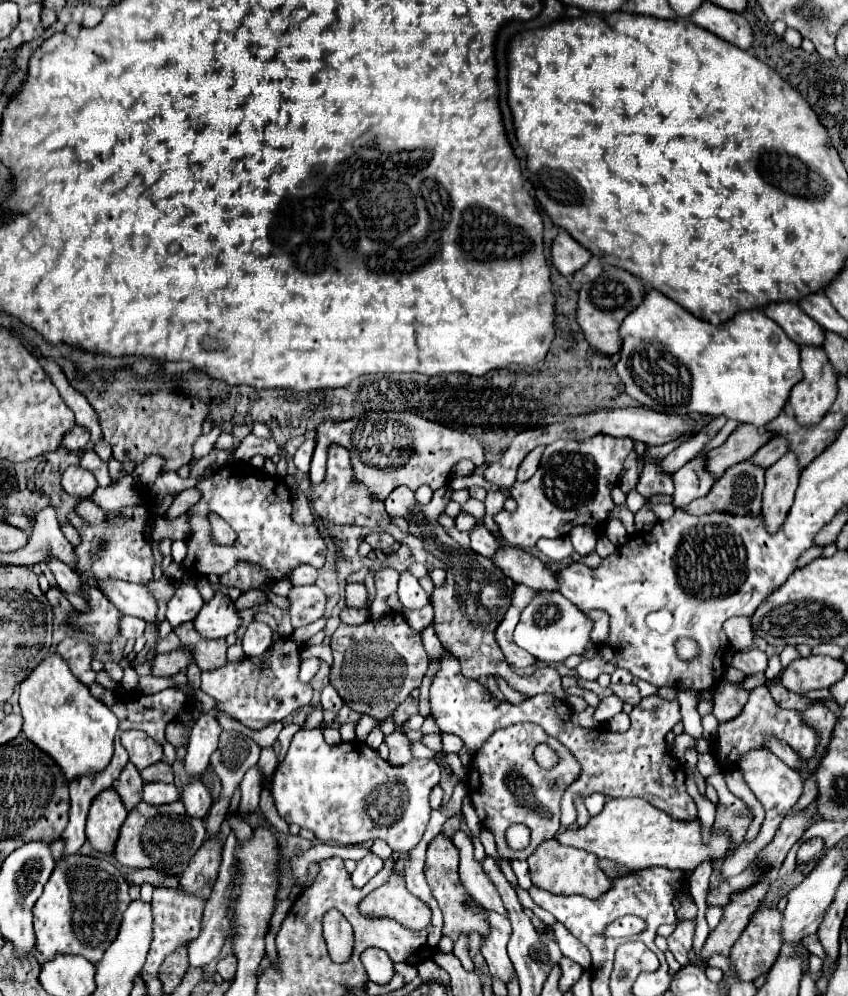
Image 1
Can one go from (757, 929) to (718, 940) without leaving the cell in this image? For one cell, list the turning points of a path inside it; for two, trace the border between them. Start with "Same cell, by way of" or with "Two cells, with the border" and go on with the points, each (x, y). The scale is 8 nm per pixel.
Two cells, with the border (729, 955), (740, 934), (749, 924), (753, 913), (762, 907)

